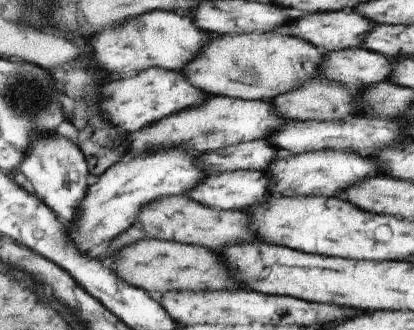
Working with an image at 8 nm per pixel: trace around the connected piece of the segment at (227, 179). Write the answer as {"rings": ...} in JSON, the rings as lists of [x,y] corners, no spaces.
{"rings":[[[246,170],[210,173],[186,195],[189,199],[211,208],[244,211],[272,196],[266,176],[264,171]]]}

